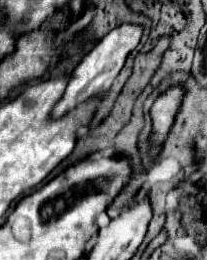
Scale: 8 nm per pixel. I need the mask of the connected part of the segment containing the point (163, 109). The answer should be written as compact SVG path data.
M171 88L167 90L163 96L157 98L157 102L151 108L151 116L153 116L153 138L157 144L163 142L165 134L169 132L173 118L179 110L183 98L183 88Z

